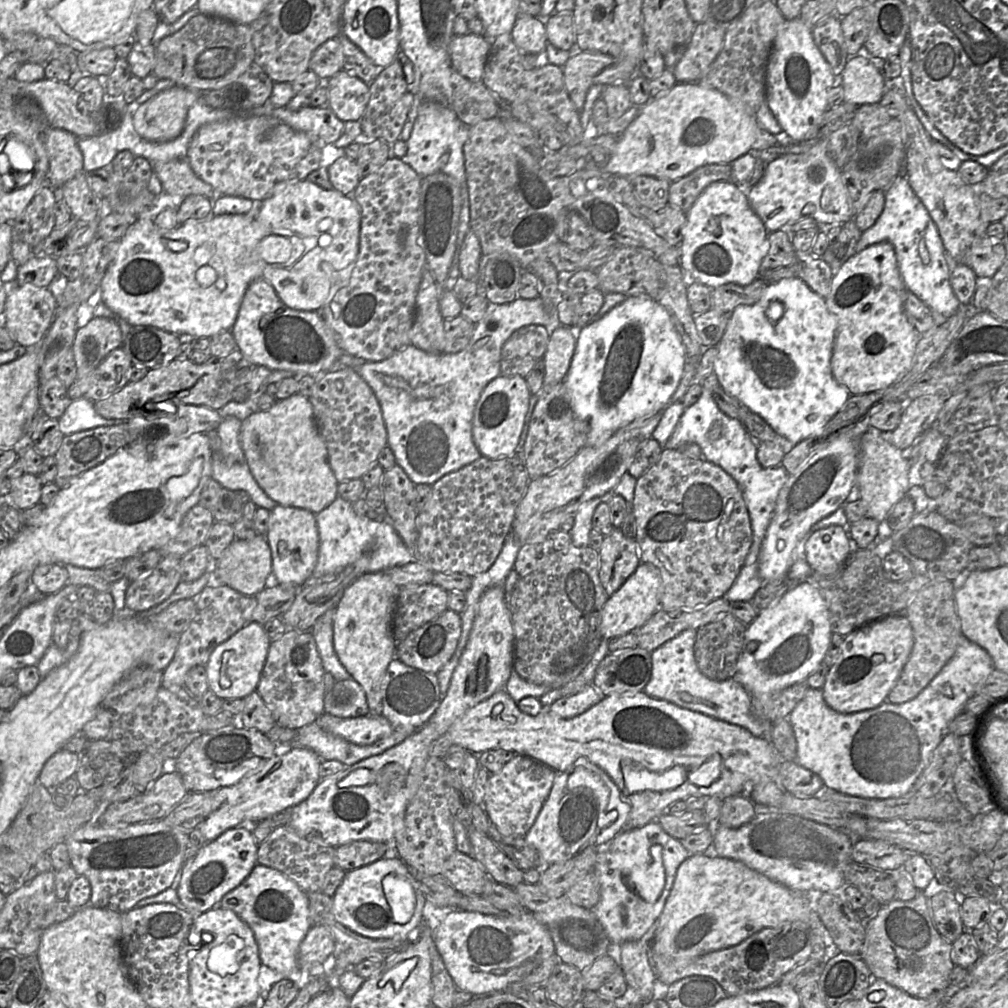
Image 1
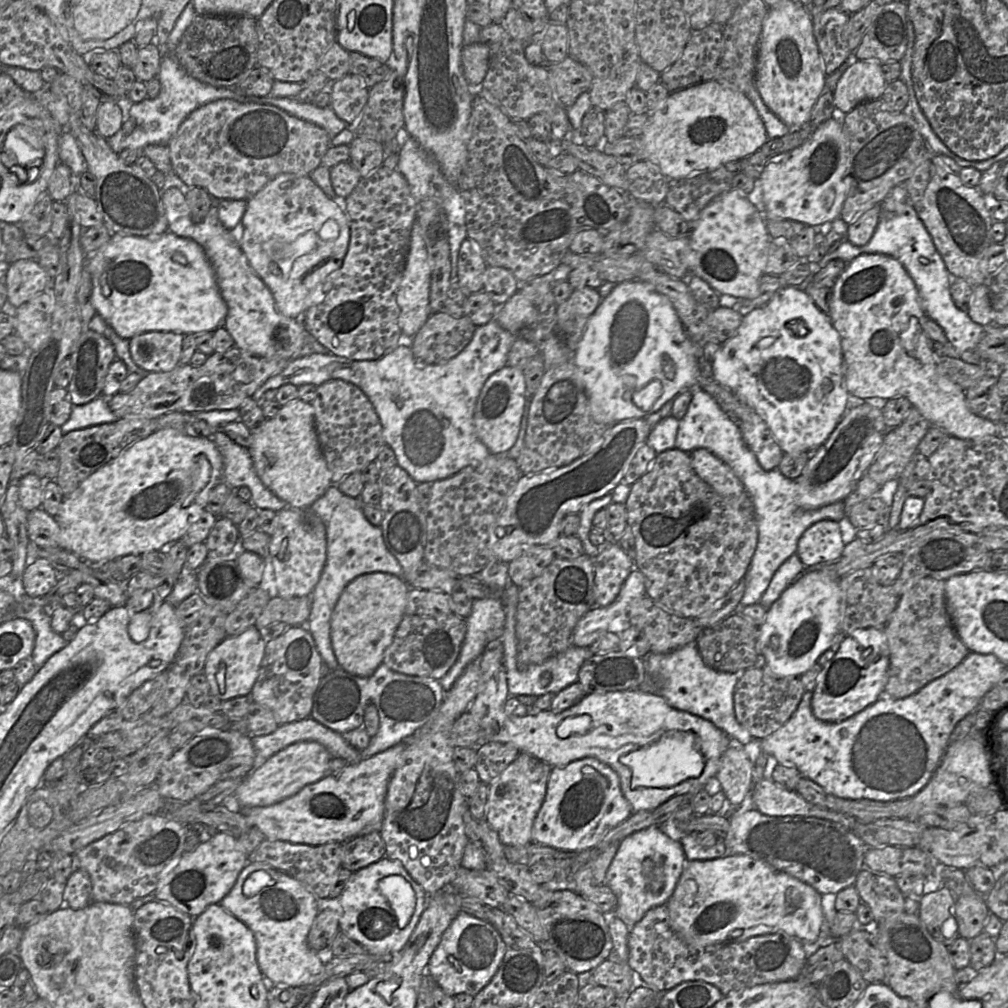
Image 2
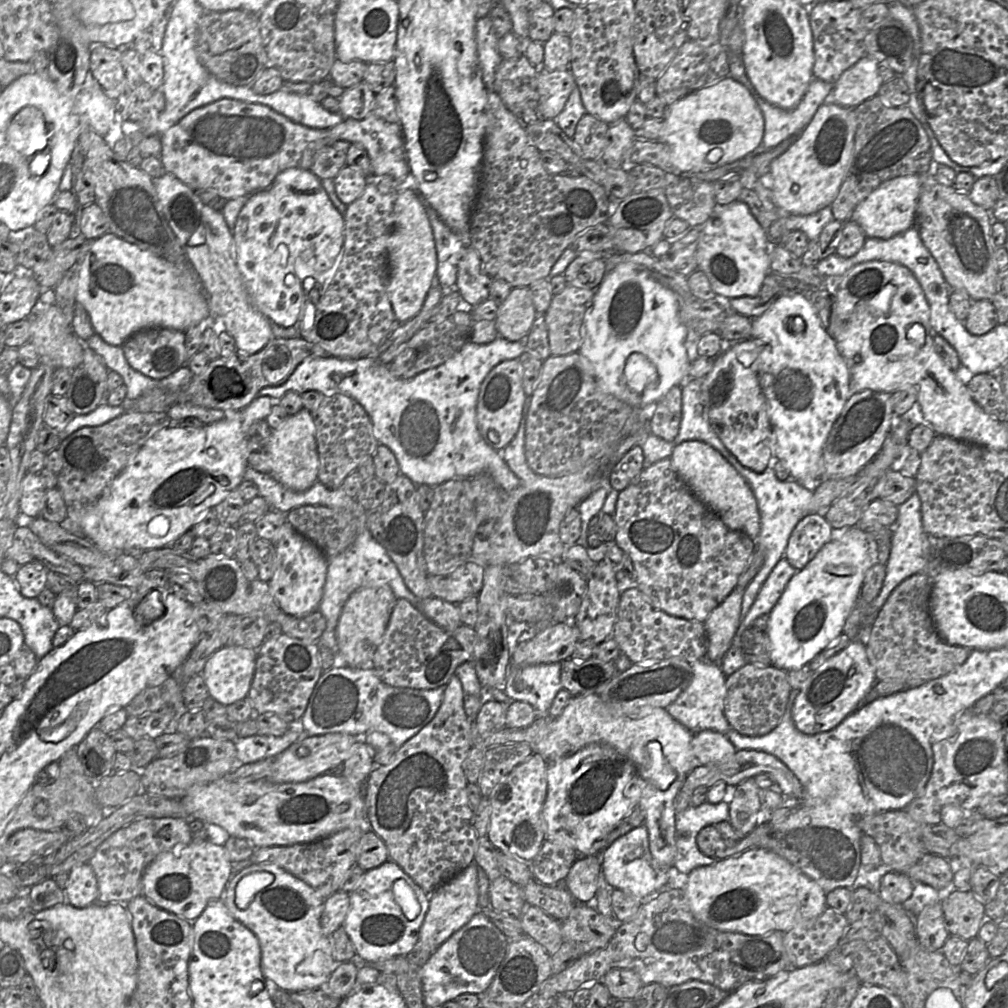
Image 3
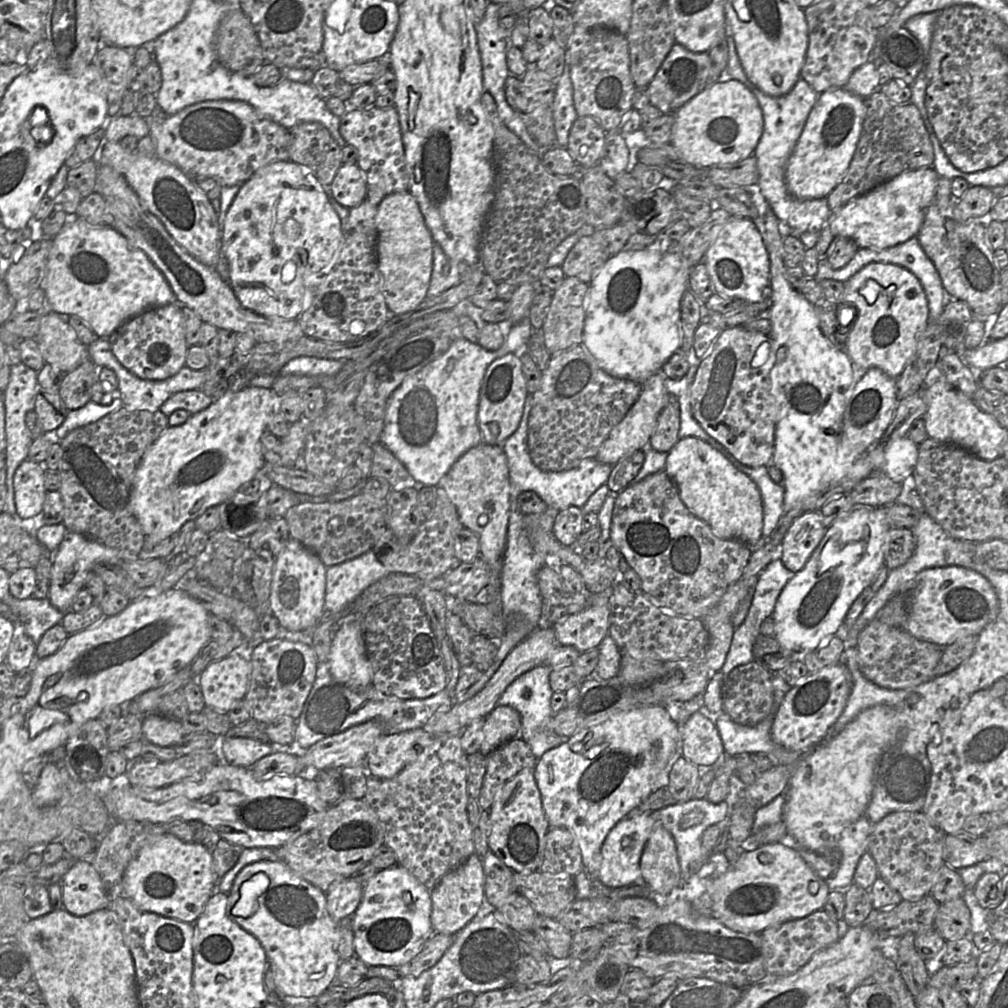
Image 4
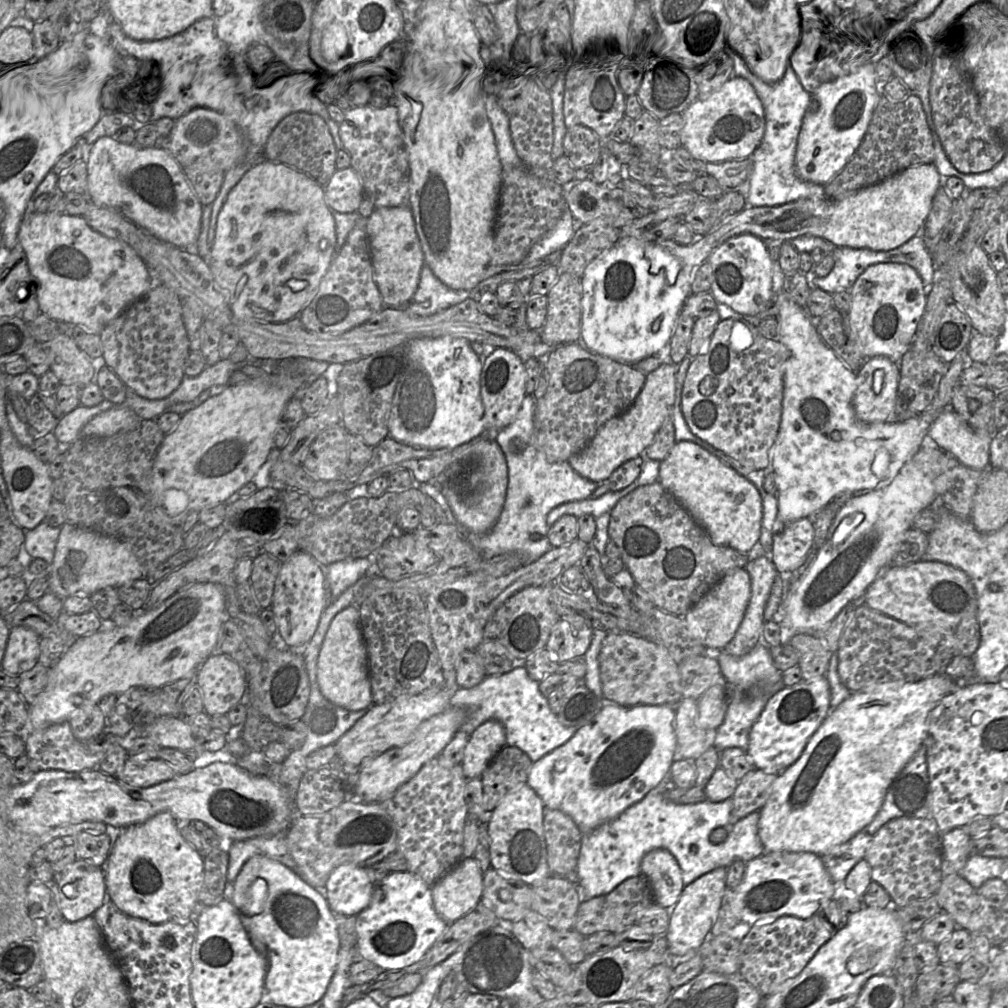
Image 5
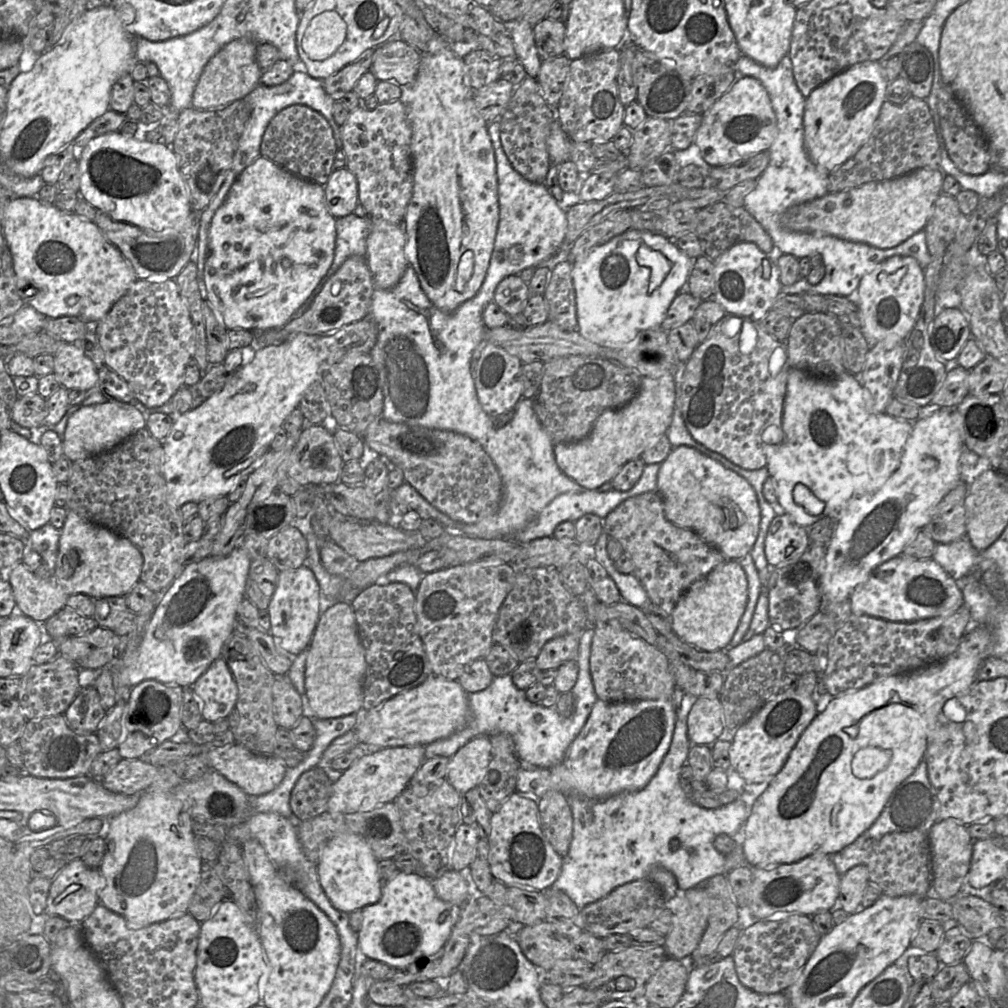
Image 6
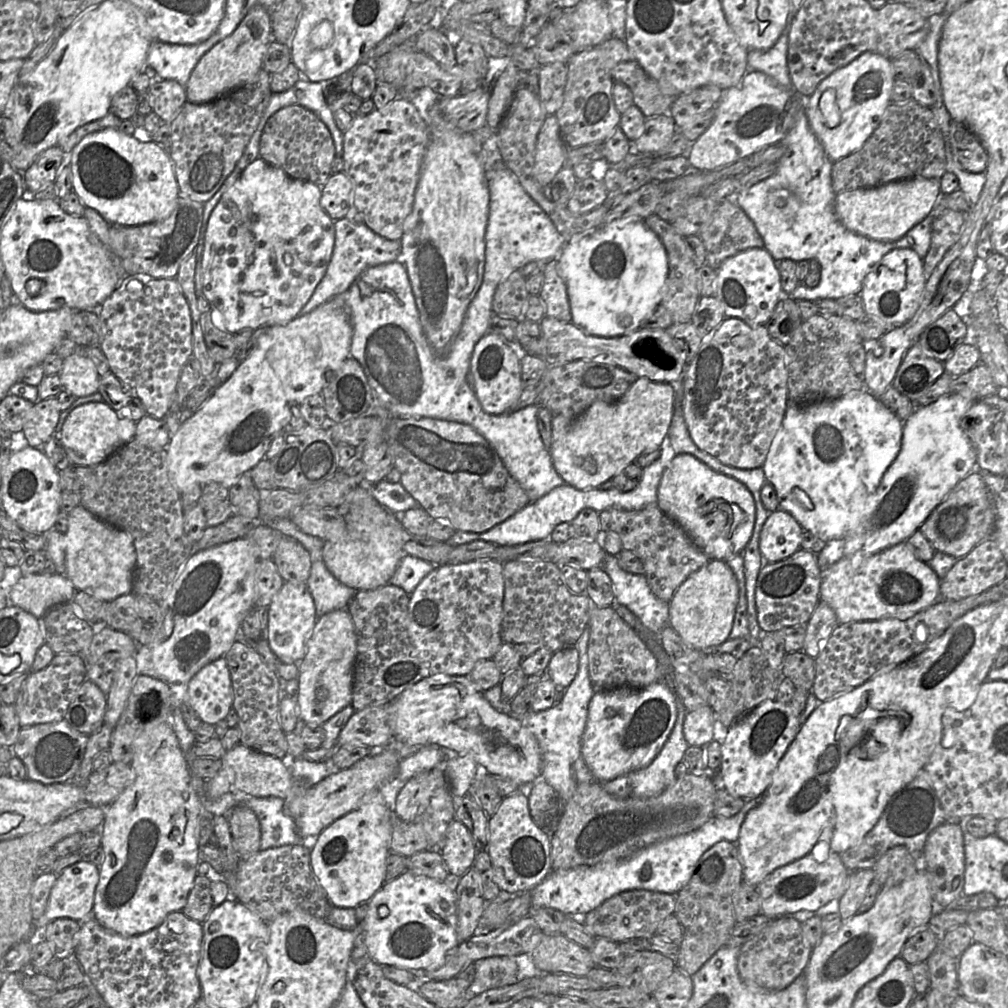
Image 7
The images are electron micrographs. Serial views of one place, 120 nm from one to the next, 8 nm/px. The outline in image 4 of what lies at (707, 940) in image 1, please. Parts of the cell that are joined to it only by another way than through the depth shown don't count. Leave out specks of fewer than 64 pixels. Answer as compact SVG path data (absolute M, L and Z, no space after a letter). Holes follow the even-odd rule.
M787 836L786 839L780 842L762 845L754 850L745 851L740 860L734 866L731 866L726 873L714 878L713 880L705 880L705 892L707 892L711 898L712 916L719 922L738 932L761 933L763 930L771 926L775 926L789 920L806 917L814 911L822 909L828 898L830 889L826 882L820 878L800 856L796 849L796 842L790 836Z

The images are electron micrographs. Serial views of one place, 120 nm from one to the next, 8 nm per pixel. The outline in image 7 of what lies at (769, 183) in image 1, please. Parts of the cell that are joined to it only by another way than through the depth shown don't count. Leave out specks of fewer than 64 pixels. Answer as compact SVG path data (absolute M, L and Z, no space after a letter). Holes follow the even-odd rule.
M864 52L823 79L814 93L806 99L809 124L832 162L864 146L891 103L894 82L891 60L874 52Z

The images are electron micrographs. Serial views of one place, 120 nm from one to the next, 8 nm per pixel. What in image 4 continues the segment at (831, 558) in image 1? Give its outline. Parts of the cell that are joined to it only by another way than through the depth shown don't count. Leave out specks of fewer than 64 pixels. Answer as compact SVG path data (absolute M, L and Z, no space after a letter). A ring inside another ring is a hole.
M806 512L788 529L781 543L780 560L794 574L807 563L822 541L826 528L819 512Z

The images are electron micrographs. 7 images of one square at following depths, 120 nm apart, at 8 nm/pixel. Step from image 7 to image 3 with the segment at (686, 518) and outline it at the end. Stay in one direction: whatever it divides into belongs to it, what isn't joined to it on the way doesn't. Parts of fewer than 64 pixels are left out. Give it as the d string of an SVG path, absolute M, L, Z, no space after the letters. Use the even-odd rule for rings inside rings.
M688 440L674 446L670 461L673 469L707 508L730 529L756 540L760 532L760 512L755 495L746 480L712 446Z

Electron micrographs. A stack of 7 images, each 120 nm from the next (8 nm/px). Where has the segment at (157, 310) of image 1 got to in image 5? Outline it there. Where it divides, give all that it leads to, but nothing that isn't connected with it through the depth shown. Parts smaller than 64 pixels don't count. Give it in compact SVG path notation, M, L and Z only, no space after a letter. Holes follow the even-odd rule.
M31 207L27 210L25 217L21 223L20 230L18 233L18 243L21 245L21 247L26 253L30 273L36 281L36 298L42 314L45 314L52 319L62 321L69 325L82 326L91 333L100 334L106 325L108 325L115 318L117 318L134 302L142 298L156 283L156 279L153 273L151 272L150 268L130 245L117 239L108 238L95 231L89 226L86 219L82 216L73 216L67 213L56 214L49 211L32 211Z

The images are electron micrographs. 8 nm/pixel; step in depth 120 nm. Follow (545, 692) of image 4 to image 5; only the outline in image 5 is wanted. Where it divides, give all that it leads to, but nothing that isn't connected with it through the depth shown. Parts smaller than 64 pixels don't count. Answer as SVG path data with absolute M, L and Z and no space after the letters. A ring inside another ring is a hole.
M517 663L507 673L486 676L472 688L458 689L450 697L450 706L464 710L460 731L469 736L485 721L499 721L505 729L506 745L521 749L534 763L567 742L578 728L565 726L559 721L547 698L539 691L539 682L529 677L523 663Z

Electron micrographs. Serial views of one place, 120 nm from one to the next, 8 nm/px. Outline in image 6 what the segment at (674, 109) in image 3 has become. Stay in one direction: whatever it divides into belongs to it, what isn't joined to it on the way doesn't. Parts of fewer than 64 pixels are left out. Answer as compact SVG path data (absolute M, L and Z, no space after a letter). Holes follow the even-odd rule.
M738 74L730 89L703 113L694 143L704 161L716 167L769 150L776 135L777 118L768 92L757 79Z

